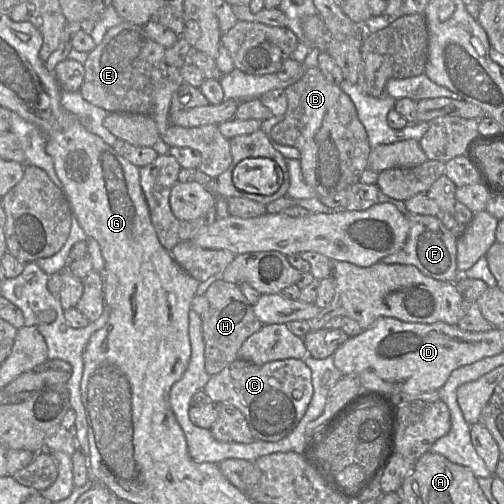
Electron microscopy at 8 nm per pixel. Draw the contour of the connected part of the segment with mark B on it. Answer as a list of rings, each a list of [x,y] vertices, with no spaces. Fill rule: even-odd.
[[[303,66],[302,77],[285,88],[285,94],[285,118],[271,129],[271,137],[278,144],[292,146],[300,152],[304,181],[315,195],[328,196],[359,182],[367,168],[371,147],[350,97],[329,82],[318,67],[303,69]]]

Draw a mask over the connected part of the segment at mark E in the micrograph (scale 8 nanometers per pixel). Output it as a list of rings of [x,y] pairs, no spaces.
[[[122,22],[109,29],[102,42],[89,53],[83,64],[85,77],[79,91],[86,101],[109,113],[152,117],[162,139],[170,126],[172,96],[183,83],[180,69],[166,63],[165,53],[166,48],[152,40],[143,26]]]

